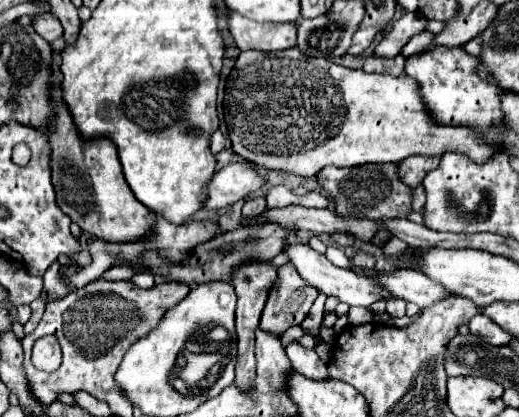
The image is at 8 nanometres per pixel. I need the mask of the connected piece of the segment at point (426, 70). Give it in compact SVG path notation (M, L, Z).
M437 48L437 52L423 52L407 58L405 74L421 84L421 96L439 124L471 126L477 130L501 126L499 96L503 90L497 88L497 84L485 84L485 80L473 72L473 64L477 64L477 58L469 56L463 48Z

